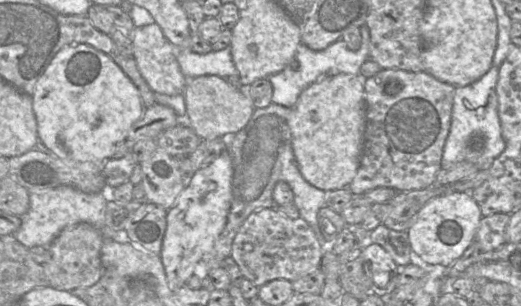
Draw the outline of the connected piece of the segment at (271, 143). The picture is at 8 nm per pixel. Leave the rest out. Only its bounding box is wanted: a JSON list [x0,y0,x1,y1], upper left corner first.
[200,103,294,277]

